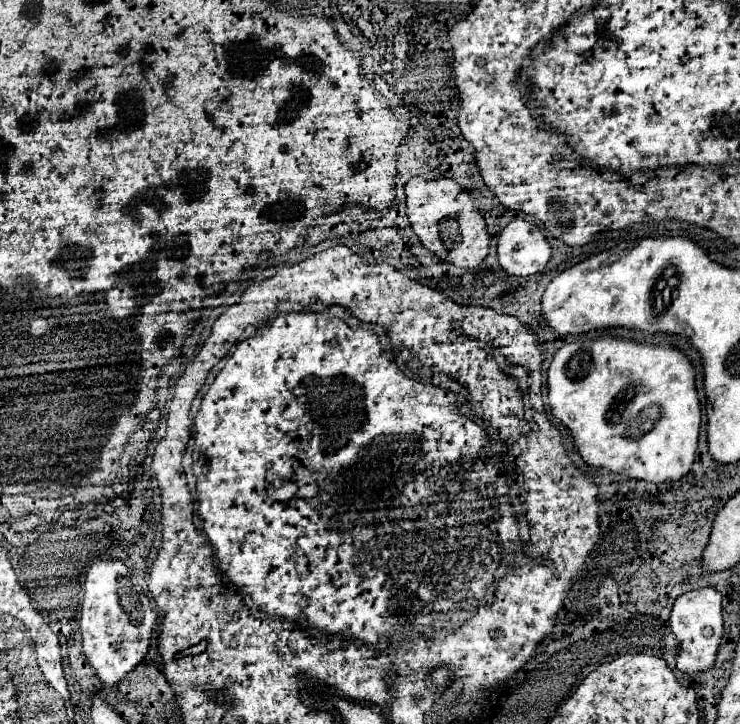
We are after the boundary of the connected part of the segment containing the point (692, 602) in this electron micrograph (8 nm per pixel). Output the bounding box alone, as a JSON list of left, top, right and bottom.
[670,587,724,677]

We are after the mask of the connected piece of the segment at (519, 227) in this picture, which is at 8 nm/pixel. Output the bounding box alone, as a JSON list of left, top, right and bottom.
[498,221,552,275]

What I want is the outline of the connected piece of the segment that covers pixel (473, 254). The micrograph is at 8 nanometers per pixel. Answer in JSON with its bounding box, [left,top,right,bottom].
[406,177,488,271]

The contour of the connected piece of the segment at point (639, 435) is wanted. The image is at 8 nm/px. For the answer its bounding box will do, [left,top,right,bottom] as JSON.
[548,337,702,485]

